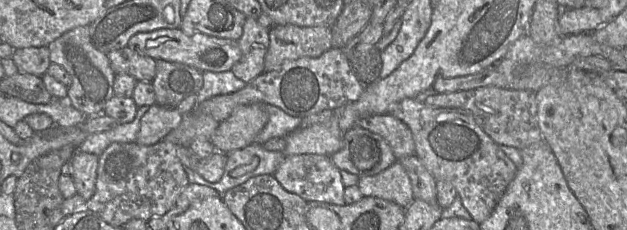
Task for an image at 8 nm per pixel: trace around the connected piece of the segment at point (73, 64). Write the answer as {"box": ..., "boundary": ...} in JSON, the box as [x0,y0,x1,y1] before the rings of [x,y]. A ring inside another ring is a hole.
{"box":[48,26,115,117],"boundary":[[[79,26],[71,29],[51,42],[48,46],[51,63],[62,66],[71,76],[71,85],[68,87],[68,98],[71,105],[81,111],[86,117],[94,117],[101,114],[106,103],[114,96],[113,82],[115,73],[111,68],[108,55],[99,51],[93,45],[89,26]]]}

